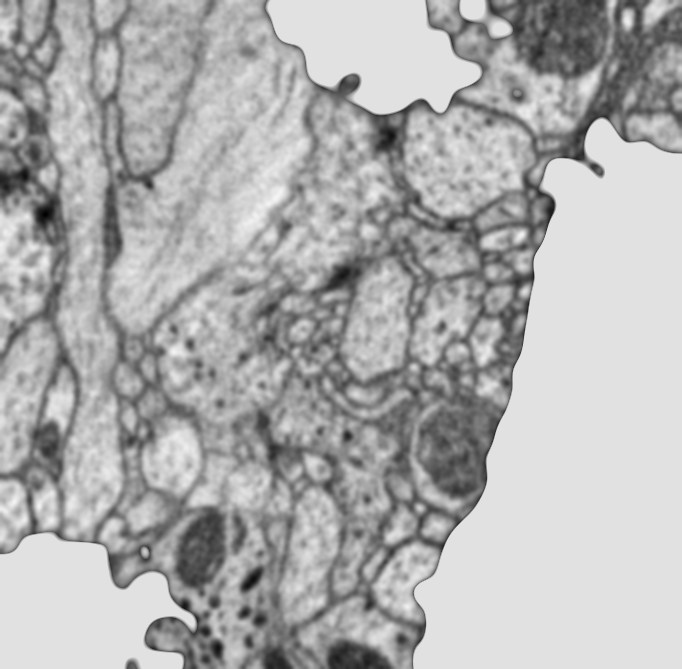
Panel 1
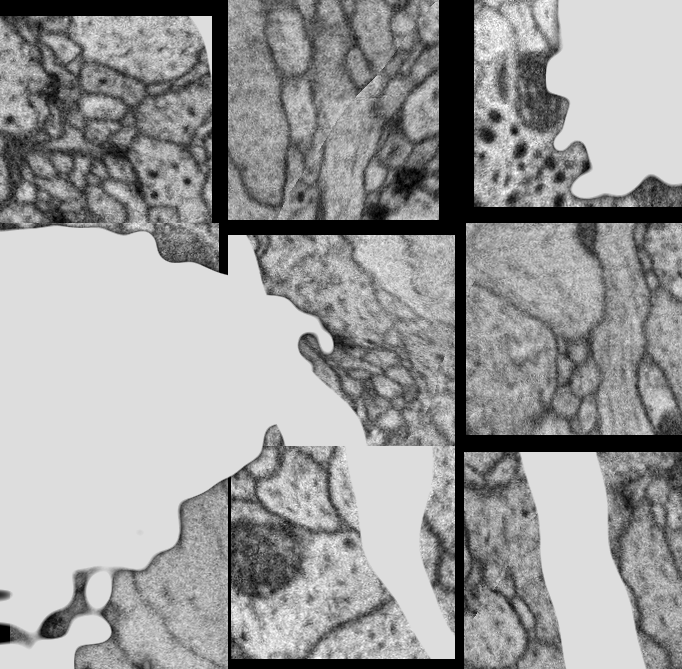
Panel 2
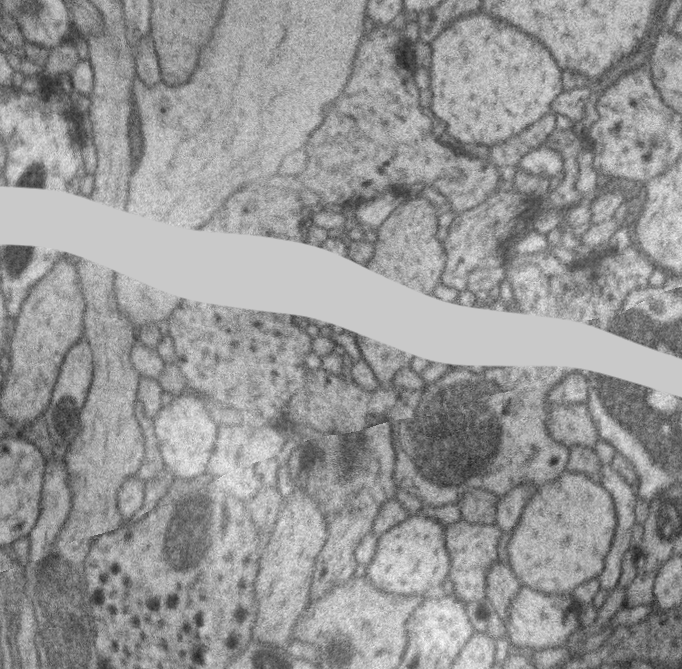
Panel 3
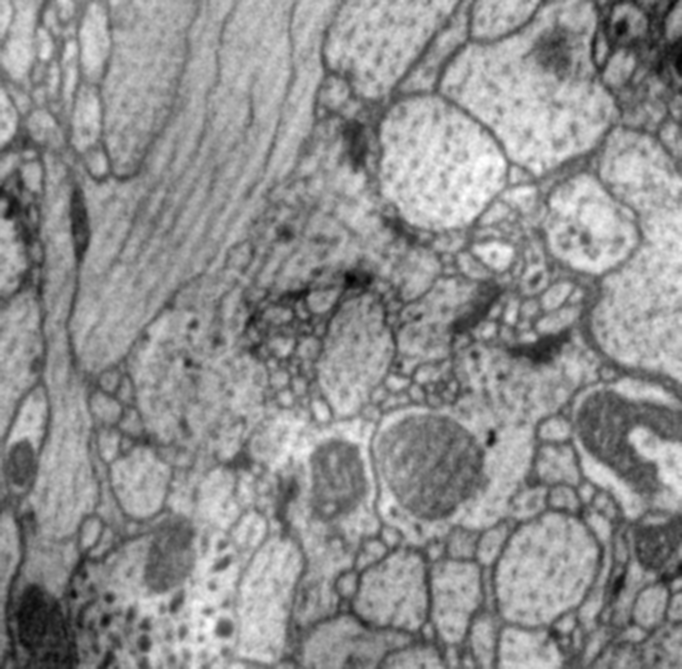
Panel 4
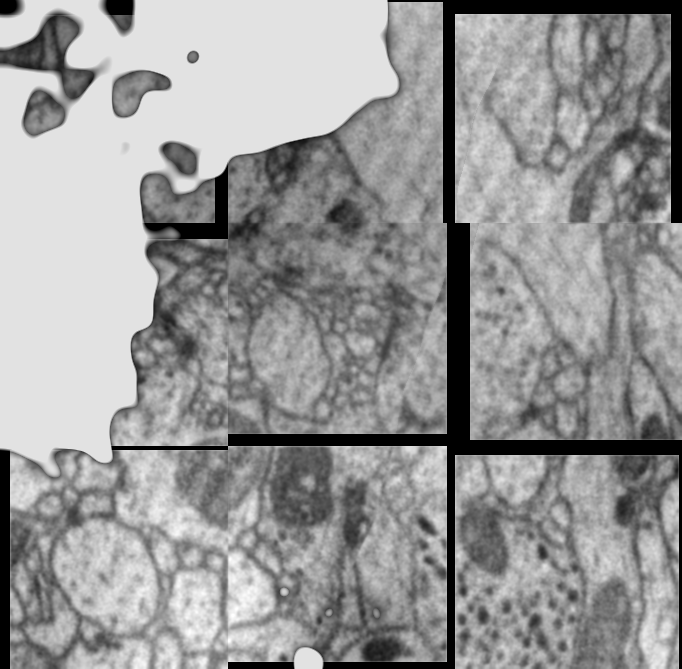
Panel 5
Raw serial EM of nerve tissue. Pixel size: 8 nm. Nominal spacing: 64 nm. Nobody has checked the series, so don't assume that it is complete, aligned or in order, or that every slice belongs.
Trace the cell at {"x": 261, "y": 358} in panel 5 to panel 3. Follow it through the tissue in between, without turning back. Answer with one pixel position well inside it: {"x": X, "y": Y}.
{"x": 409, "y": 262}

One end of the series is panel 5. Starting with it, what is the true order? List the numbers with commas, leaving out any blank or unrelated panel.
5, 4, 3, 2, 1

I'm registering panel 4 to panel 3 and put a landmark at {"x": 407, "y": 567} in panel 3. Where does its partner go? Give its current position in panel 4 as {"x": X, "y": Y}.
{"x": 386, "y": 606}

